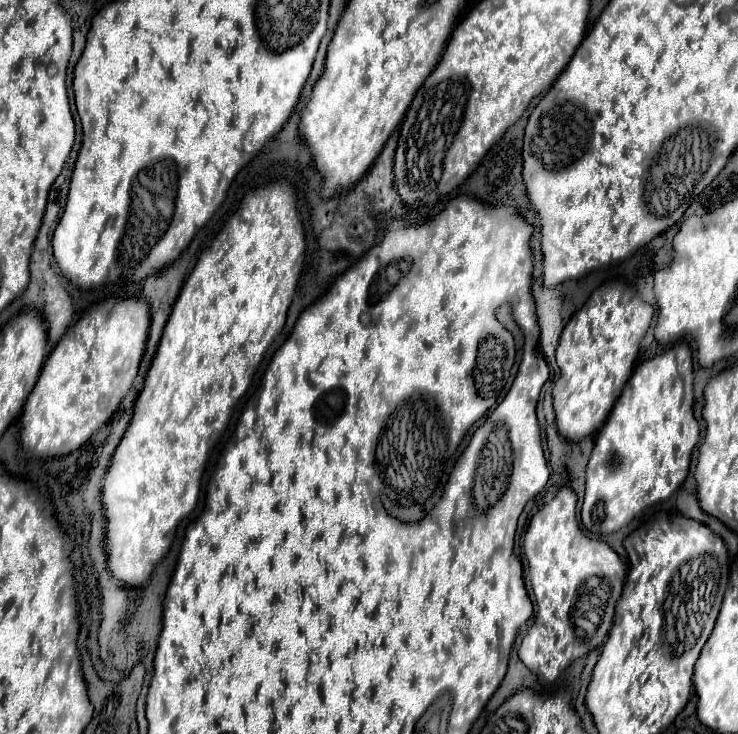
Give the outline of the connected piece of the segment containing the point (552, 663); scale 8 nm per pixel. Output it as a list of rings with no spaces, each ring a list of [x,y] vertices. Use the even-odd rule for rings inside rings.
[[[563,486],[557,496],[543,506],[529,522],[527,534],[525,534],[525,556],[529,560],[529,576],[533,584],[533,592],[537,598],[537,614],[533,628],[523,638],[523,644],[519,648],[521,662],[539,676],[541,682],[555,682],[559,674],[579,656],[587,654],[589,650],[595,650],[603,644],[611,630],[611,620],[615,612],[615,604],[621,596],[621,588],[625,582],[627,568],[617,556],[613,548],[609,548],[605,542],[587,538],[575,520],[575,506],[577,506],[577,494]]]

